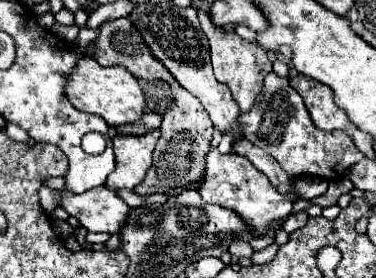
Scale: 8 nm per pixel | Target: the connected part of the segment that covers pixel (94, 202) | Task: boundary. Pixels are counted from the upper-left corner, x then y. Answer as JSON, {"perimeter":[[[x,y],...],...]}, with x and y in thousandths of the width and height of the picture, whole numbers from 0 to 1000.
{"perimeter":[[[261,669],[218,698],[197,698],[165,676],[154,683],[154,698],[154,734],[234,835],[319,835],[346,755],[340,734],[282,669]]]}

